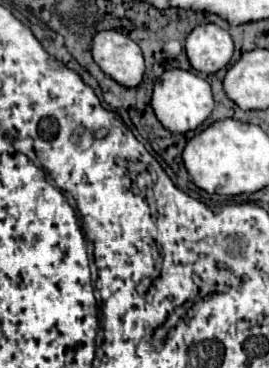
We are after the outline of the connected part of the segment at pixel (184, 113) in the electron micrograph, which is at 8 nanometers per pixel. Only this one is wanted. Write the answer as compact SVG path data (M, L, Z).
M170 69L164 71L164 75L156 81L154 85L154 95L152 95L152 109L158 117L158 121L172 133L186 133L202 125L208 115L214 109L214 97L208 81L202 77L184 71L184 69Z

